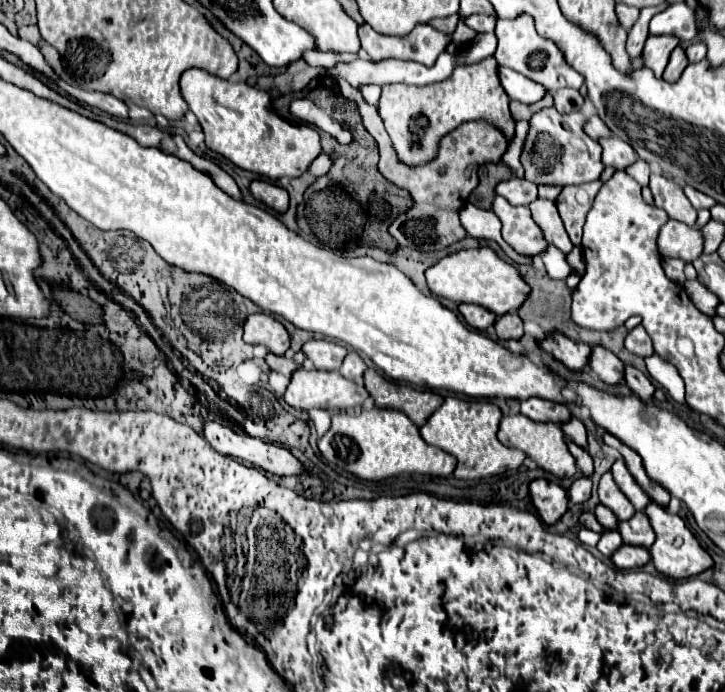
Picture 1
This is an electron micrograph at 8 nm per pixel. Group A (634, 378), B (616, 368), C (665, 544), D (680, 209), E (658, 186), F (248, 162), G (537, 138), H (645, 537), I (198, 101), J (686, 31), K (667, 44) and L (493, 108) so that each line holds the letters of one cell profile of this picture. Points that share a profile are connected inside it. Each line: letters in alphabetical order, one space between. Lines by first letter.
A
B
C
D E
F I
G
H
J
K
L

